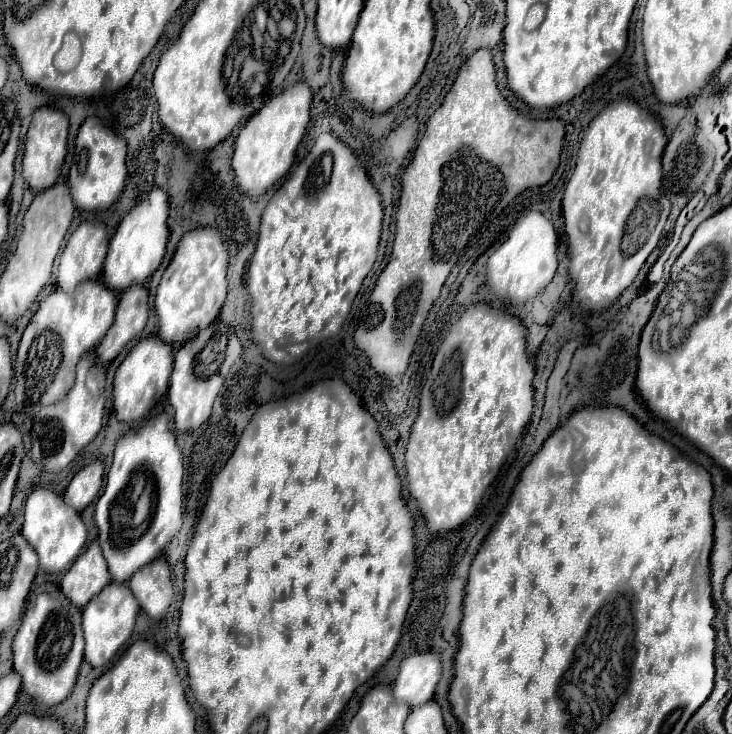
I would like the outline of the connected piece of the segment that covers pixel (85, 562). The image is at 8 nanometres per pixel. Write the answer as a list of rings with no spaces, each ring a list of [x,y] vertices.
[[[93,540],[83,554],[75,560],[69,572],[61,580],[63,594],[77,606],[83,608],[95,594],[99,594],[111,582],[107,562],[101,554],[101,546]]]

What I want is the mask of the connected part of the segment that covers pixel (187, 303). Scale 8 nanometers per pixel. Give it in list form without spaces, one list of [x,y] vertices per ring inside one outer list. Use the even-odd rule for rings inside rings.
[[[195,228],[181,236],[175,256],[157,288],[155,312],[159,318],[159,338],[167,344],[183,344],[203,328],[215,322],[227,294],[227,248],[223,246],[217,230]]]

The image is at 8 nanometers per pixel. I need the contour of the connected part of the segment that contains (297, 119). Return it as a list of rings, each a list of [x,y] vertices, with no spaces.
[[[301,82],[279,96],[271,98],[255,116],[247,120],[243,130],[235,140],[235,154],[233,154],[233,172],[235,182],[249,198],[257,200],[263,196],[271,186],[275,186],[291,168],[295,160],[295,150],[303,140],[303,134],[309,124],[309,110],[311,110],[311,88]]]

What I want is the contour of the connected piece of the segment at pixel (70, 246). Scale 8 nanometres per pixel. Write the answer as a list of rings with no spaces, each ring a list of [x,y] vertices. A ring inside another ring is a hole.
[[[83,222],[71,234],[59,262],[57,286],[63,292],[73,292],[81,282],[99,278],[107,254],[109,236],[103,224]]]

